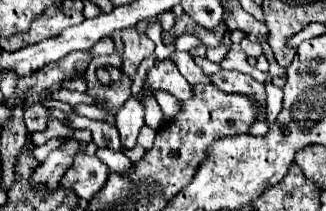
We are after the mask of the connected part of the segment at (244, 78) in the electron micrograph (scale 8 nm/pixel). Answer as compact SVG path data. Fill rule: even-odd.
M220 70L218 74L210 74L208 78L222 92L240 92L240 94L254 96L258 100L258 106L264 110L264 106L266 106L264 84L256 82L252 76L238 72L238 70Z

